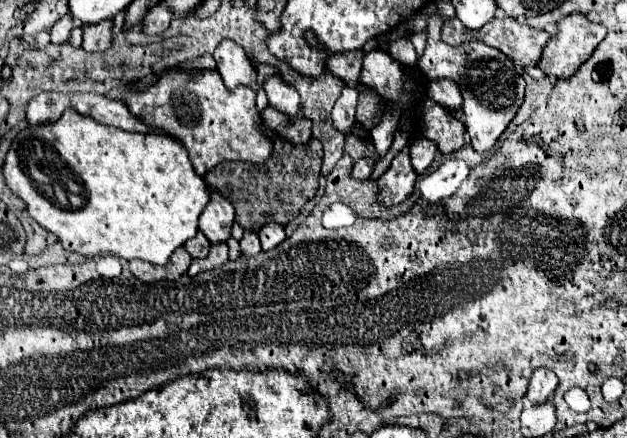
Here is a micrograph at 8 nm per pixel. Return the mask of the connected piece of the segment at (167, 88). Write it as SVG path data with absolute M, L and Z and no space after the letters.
M216 70L168 72L144 92L128 88L124 102L134 118L150 128L158 128L180 140L188 152L194 170L204 176L218 162L244 160L266 162L272 154L272 140L258 130L260 112L256 110L256 92L250 86L226 90Z

